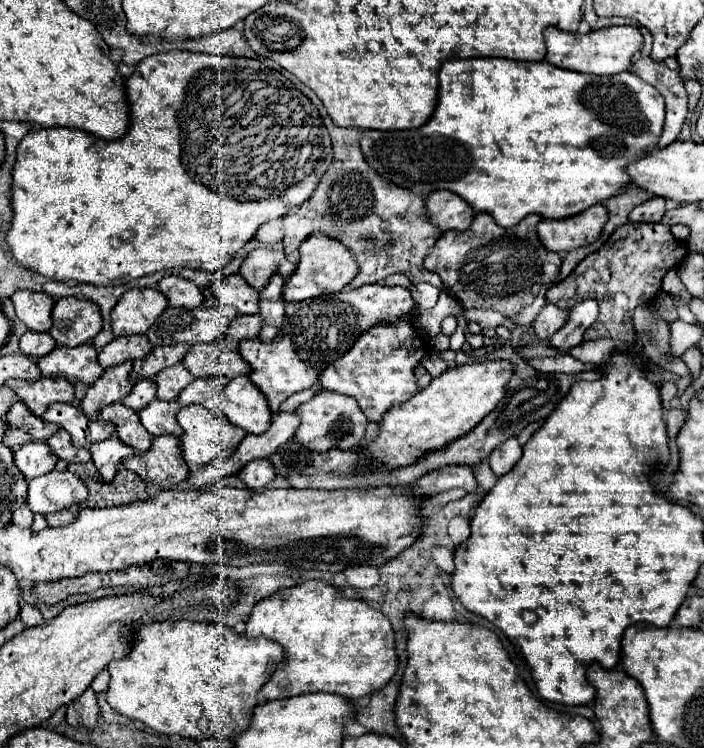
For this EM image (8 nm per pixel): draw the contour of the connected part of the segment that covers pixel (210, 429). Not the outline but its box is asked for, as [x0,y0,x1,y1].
[177,404,247,466]

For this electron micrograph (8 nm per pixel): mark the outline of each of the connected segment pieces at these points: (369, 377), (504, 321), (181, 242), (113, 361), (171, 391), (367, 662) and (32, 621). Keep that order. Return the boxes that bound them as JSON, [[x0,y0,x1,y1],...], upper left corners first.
[[319,320,427,422],[473,310,517,330],[7,50,333,286],[99,334,151,368],[157,362,195,400],[245,580,399,700],[19,604,43,626]]

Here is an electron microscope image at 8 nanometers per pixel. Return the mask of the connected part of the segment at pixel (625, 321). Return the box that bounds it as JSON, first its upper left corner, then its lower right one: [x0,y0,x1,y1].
[547,224,687,346]

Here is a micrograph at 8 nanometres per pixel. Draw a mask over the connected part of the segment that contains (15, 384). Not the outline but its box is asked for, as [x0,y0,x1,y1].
[7,378,73,416]

